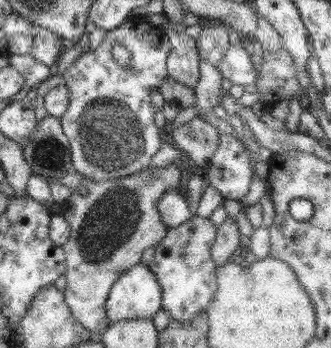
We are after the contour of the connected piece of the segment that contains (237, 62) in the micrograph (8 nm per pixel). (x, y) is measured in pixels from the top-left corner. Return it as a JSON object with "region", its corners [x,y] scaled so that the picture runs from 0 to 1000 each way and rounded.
{"region":[[[701,129],[677,155],[671,178],[659,184],[656,201],[677,227],[689,227],[704,244],[731,250],[770,244],[779,230],[779,207],[767,193],[749,149],[722,129]]]}

